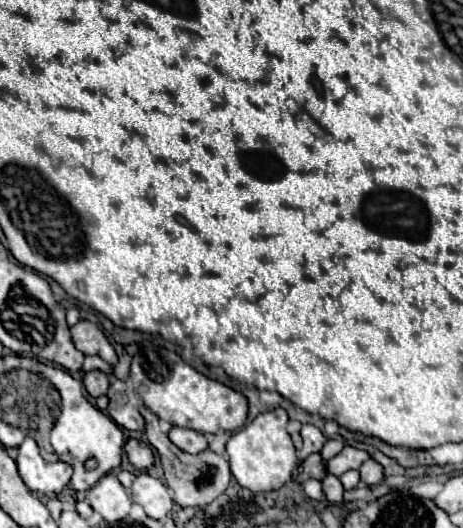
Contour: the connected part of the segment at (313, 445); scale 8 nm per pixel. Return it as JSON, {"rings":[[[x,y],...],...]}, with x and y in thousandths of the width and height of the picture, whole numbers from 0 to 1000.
{"rings":[[[657,803],[648,826],[652,826],[652,833],[657,833],[657,845],[652,845],[652,852],[648,852],[648,867],[652,867],[652,871],[657,871],[665,860],[691,856],[691,848],[695,848],[700,837],[704,837],[704,826],[700,826],[695,814],[683,811],[678,803]]]}

